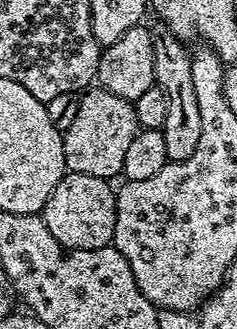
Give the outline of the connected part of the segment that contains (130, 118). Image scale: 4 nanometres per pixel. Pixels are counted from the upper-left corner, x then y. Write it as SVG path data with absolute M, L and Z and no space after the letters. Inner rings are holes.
M89 88L83 91L80 94L78 113L74 116L70 128L62 134L65 167L73 174L115 179L115 174L119 175L124 169L126 152L130 148L130 140L134 140L137 129L136 108L133 103L122 100L122 96L116 96L114 92L103 88Z

